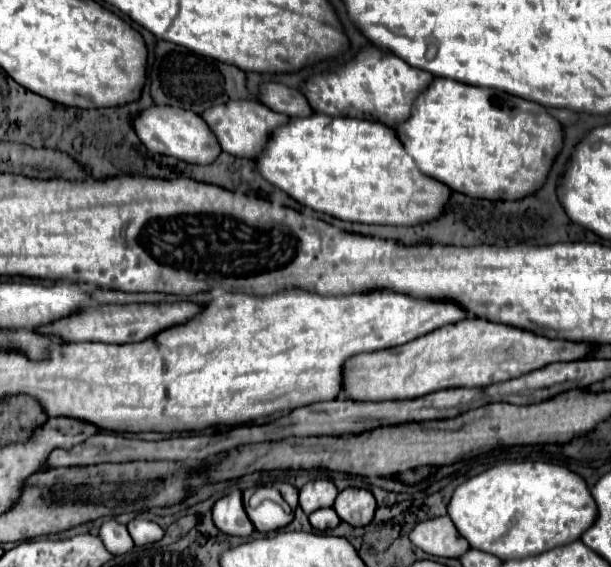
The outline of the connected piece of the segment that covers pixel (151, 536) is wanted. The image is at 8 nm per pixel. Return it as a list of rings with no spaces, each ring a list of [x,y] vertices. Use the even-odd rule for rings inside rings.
[[[133,519],[133,521],[129,521],[127,529],[129,529],[135,545],[153,543],[153,541],[159,541],[163,537],[163,529],[157,523],[145,521],[145,519]]]

